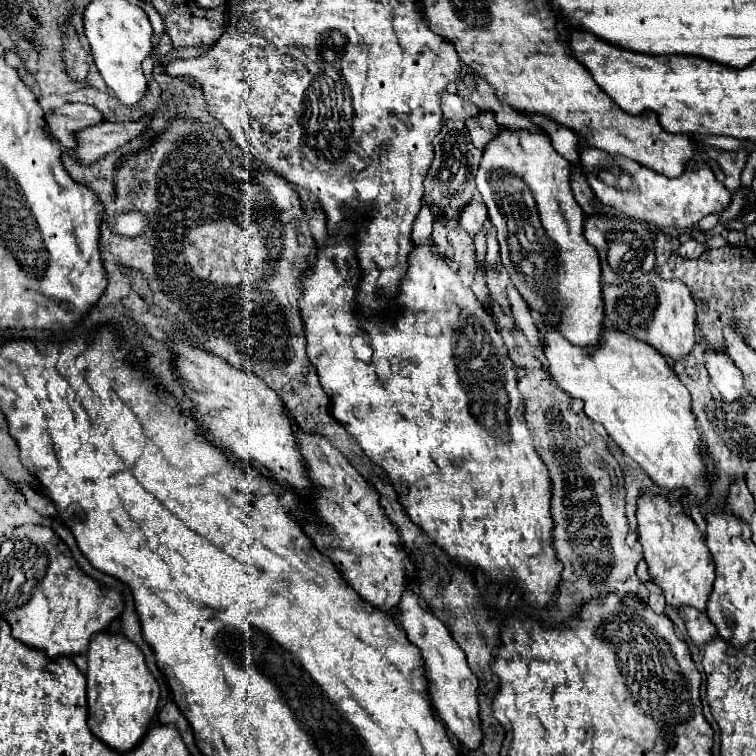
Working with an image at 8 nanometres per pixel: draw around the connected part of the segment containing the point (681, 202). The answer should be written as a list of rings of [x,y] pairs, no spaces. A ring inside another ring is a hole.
[[[583,143],[579,145],[579,153],[585,177],[595,197],[603,205],[609,205],[617,213],[629,219],[637,219],[643,225],[653,225],[657,229],[667,229],[667,227],[691,229],[697,225],[699,219],[707,215],[713,213],[721,215],[731,203],[729,189],[715,179],[713,171],[703,161],[691,161],[681,177],[669,179],[635,161],[629,161],[619,155],[609,155],[601,149]]]

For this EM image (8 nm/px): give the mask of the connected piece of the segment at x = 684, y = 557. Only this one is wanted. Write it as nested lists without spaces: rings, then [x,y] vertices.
[[[643,493],[637,507],[639,541],[643,545],[643,557],[649,567],[651,581],[663,589],[667,605],[681,609],[685,605],[699,611],[707,609],[707,597],[715,581],[715,565],[711,553],[699,533],[697,525],[685,515],[683,503],[671,505],[667,497]]]

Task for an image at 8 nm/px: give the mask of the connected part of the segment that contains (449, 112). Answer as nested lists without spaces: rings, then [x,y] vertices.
[[[443,93],[441,109],[443,109],[443,119],[445,121],[465,123],[465,121],[475,119],[479,115],[479,111],[471,103],[467,103],[463,97],[451,95],[451,93]]]

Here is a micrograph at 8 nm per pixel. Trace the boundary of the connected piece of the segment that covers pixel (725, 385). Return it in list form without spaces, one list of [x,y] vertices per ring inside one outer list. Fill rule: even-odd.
[[[713,349],[705,351],[705,359],[707,359],[709,377],[713,385],[719,389],[719,393],[723,395],[723,399],[737,401],[739,397],[743,397],[745,393],[743,375],[739,373],[739,369],[735,369],[735,363],[725,353]]]

